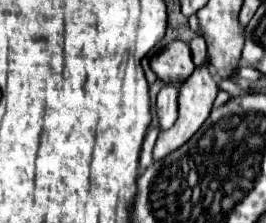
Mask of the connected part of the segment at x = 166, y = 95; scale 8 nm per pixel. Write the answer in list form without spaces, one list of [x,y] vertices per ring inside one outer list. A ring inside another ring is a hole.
[[[165,84],[157,94],[157,118],[161,130],[171,128],[177,120],[177,88],[173,84]]]

